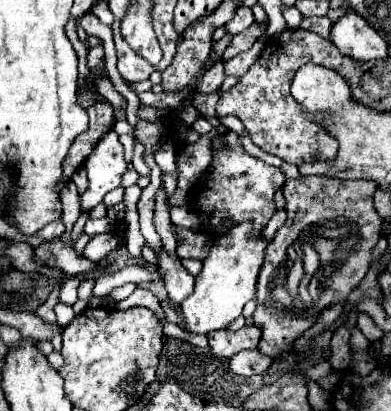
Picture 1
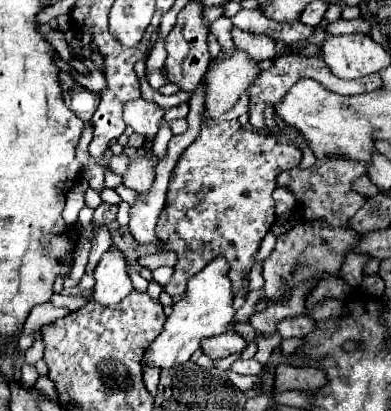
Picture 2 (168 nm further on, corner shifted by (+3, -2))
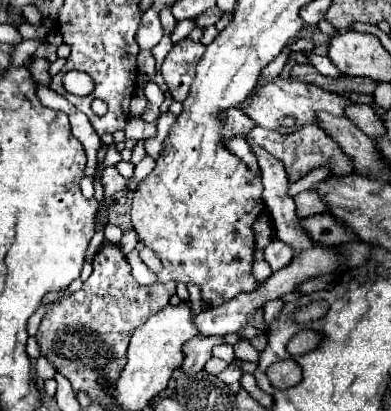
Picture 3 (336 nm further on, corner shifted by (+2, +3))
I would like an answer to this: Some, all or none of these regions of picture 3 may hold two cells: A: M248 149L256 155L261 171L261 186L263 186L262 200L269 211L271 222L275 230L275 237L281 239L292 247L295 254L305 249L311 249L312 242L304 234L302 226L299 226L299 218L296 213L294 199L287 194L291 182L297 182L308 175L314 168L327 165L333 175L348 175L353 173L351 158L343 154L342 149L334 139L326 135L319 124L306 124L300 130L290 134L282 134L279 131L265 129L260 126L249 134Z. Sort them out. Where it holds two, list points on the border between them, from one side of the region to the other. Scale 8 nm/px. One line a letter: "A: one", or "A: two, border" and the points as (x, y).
A: two, border (250, 142), (260, 145), (275, 157), (283, 165), (287, 177), (291, 181)

